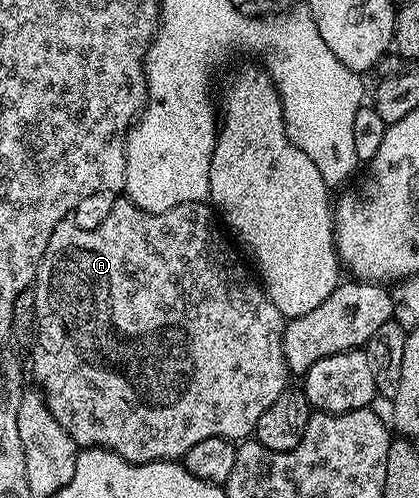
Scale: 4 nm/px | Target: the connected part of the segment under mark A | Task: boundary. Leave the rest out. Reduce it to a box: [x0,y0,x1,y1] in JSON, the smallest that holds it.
[30,196,289,463]

